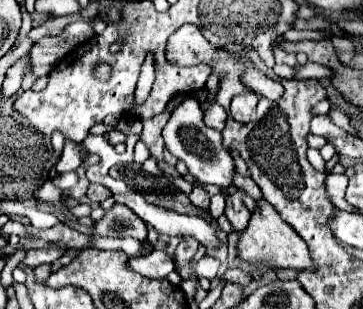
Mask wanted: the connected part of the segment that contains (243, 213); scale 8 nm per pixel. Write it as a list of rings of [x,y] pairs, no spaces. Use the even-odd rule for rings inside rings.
[[[236,191],[234,195],[230,195],[228,199],[226,199],[226,211],[224,211],[224,215],[226,215],[226,219],[230,221],[230,225],[232,225],[232,229],[236,231],[236,233],[240,233],[240,231],[244,231],[246,229],[246,225],[248,225],[248,219],[250,219],[250,211],[244,207],[244,203],[242,203],[242,197],[244,197],[246,193],[244,191]]]

